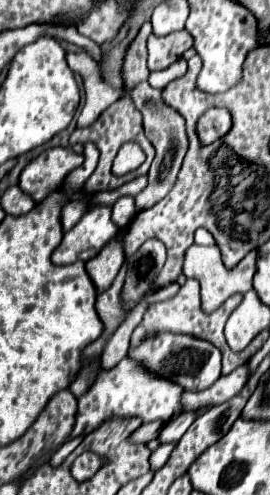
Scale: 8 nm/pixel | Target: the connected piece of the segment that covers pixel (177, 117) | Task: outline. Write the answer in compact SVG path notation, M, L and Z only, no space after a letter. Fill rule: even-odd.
M147 82L137 84L131 90L131 98L137 106L137 110L143 114L143 126L145 126L145 136L151 140L151 144L155 146L155 160L149 168L149 184L145 190L141 190L135 196L135 208L137 210L145 210L155 206L159 200L163 200L169 190L173 188L179 168L183 164L183 158L187 154L187 132L185 132L185 120L181 118L181 114L171 108L165 100L163 100L163 90L161 88L153 88Z

